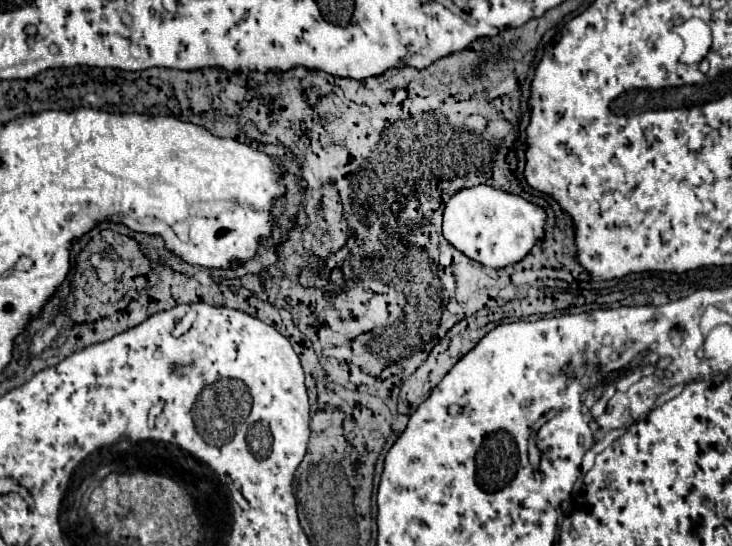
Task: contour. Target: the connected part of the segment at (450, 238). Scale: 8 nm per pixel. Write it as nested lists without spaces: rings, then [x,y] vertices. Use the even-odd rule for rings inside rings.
[[[473,186],[459,190],[449,198],[443,212],[443,238],[471,260],[491,268],[503,268],[519,262],[531,250],[535,240],[543,238],[543,224],[545,224],[545,212],[539,206],[523,200],[521,196],[495,190],[491,186]]]

